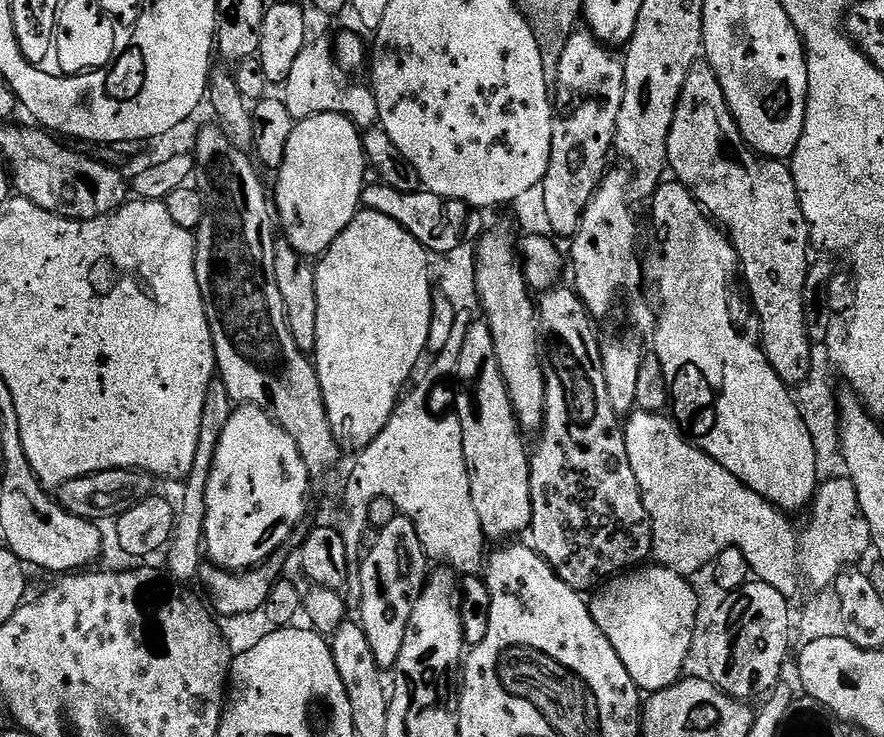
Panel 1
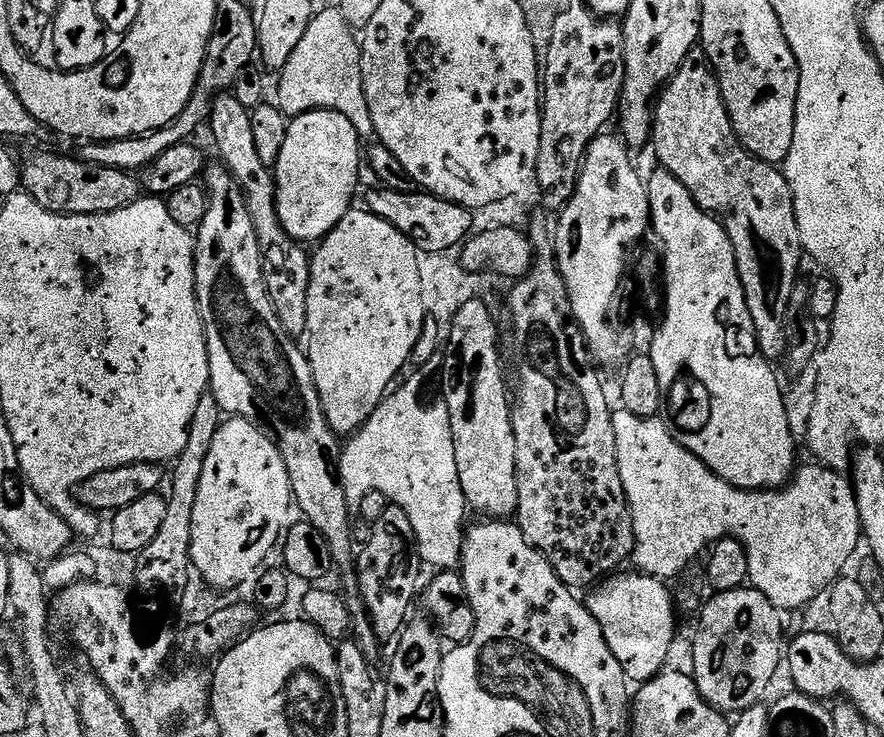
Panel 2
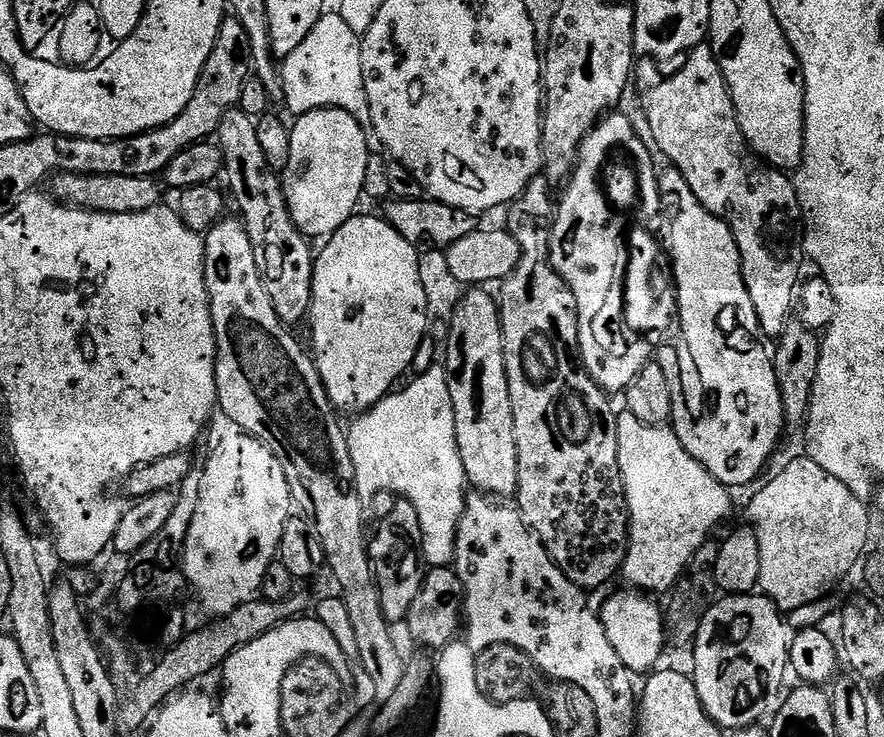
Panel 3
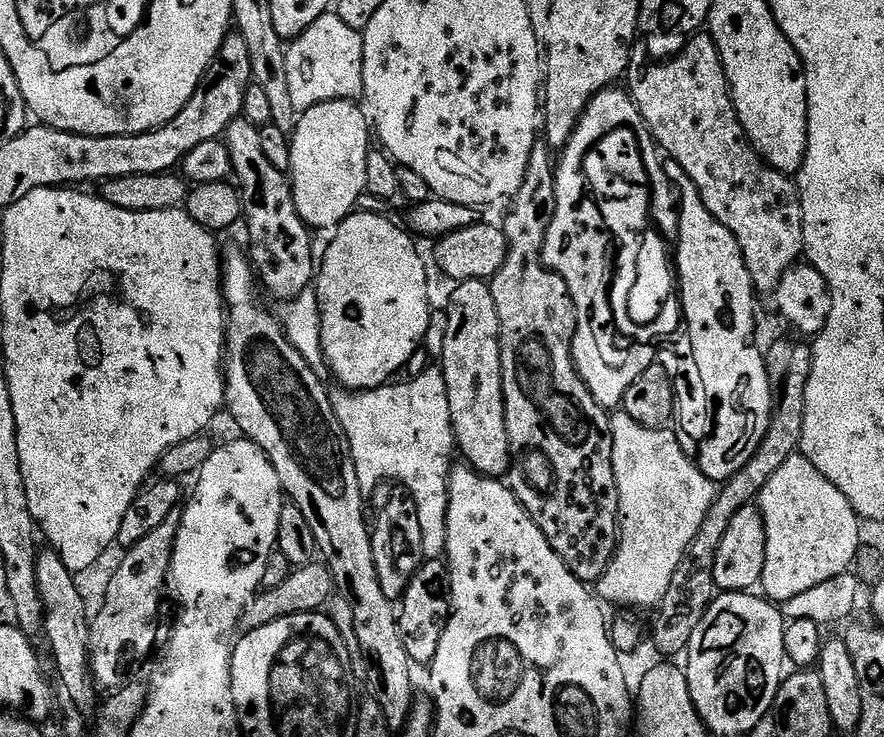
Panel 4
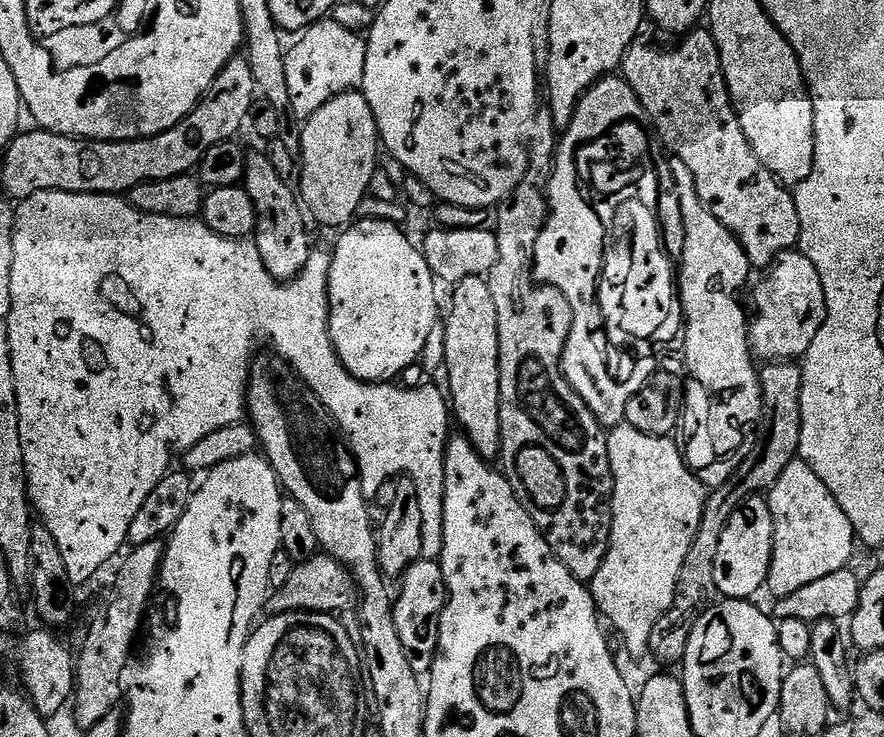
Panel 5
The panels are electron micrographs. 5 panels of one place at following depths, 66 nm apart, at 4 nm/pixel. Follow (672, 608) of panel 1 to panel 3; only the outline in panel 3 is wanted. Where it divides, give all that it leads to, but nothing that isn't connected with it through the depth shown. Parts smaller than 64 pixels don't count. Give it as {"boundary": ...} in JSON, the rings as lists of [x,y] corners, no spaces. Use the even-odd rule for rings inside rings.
{"boundary":[[[627,590],[616,592],[599,609],[598,615],[606,630],[606,638],[610,638],[610,646],[614,646],[614,654],[622,658],[629,672],[633,674],[648,674],[657,667],[660,655],[664,652],[665,613],[661,605],[655,604],[655,599],[649,598],[643,591]]]}

